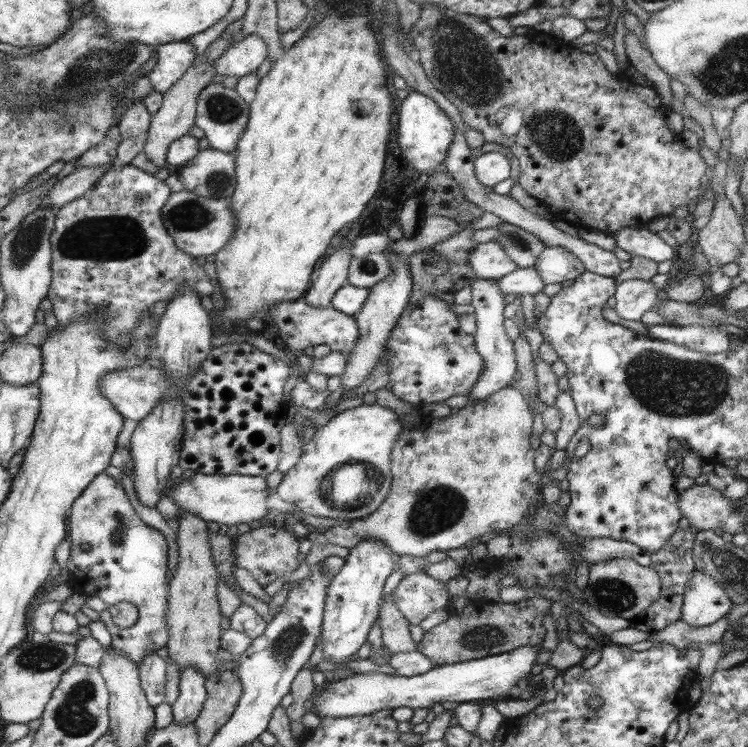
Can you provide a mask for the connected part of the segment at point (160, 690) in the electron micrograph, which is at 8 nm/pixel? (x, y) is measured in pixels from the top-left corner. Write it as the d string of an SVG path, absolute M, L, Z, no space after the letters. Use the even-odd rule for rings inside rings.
M155 651L147 652L139 664L140 686L143 688L149 706L163 703L165 686L165 662Z

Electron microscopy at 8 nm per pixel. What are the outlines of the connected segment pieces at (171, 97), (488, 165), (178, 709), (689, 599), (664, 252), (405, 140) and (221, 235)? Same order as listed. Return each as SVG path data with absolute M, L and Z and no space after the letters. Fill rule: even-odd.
M200 58L187 70L180 81L162 95L161 107L158 109L158 112L153 114L150 118L147 139L142 149L145 158L153 164L153 166L157 166L159 169L164 168L168 146L171 145L171 142L174 142L176 138L188 134L188 130L194 126L198 95L205 86L208 86L211 77L216 73L214 60L207 61Z
M485 152L474 161L474 175L484 187L492 187L501 180L510 178L510 163L503 154Z
M187 666L179 672L178 692L179 696L170 705L172 722L185 726L197 719L206 698L203 674L197 672L195 666Z
M695 571L684 587L680 620L691 628L708 627L723 618L732 604L723 588L706 575Z
M622 229L611 234L616 247L630 254L653 262L667 262L675 254L672 245L667 245L655 233L647 229Z
M409 90L408 93L398 106L397 142L399 142L401 156L405 162L409 163L419 174L430 174L433 167L443 163L448 147L452 143L454 129L448 116L437 106L435 101L417 91Z
M187 190L169 193L169 198L160 208L160 218L163 220L164 230L172 238L172 242L189 256L209 256L223 249L232 238L236 229L231 203L227 197L203 198Z

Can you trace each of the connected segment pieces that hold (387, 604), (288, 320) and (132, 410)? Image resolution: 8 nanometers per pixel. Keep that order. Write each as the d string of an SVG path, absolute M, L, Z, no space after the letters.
M391 599L381 601L377 621L381 627L384 648L389 651L390 655L416 650L416 644L410 638L409 624L391 603Z
M303 298L289 302L275 302L266 312L266 322L277 326L278 335L287 349L300 350L325 344L328 348L341 354L347 354L356 346L360 329L351 315L345 315L333 307L313 307Z
M131 366L130 368L121 368L113 370L101 376L101 385L99 390L109 402L116 408L117 412L123 418L142 421L149 411L165 397L169 397L169 387L171 387L171 378L165 378L162 371L158 368L149 366Z

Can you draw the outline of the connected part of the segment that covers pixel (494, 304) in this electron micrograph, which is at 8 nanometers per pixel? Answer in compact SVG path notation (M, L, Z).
M475 278L470 287L471 302L475 319L475 332L473 332L473 342L477 352L484 360L484 370L480 378L473 384L473 389L467 394L467 404L471 405L489 397L491 393L499 391L503 387L510 386L509 382L515 375L517 366L514 355L514 344L505 334L503 328L504 320L504 296L503 292L497 288L495 280L483 280Z

